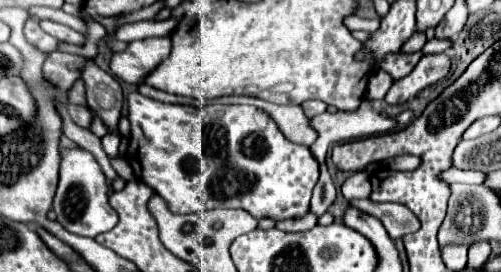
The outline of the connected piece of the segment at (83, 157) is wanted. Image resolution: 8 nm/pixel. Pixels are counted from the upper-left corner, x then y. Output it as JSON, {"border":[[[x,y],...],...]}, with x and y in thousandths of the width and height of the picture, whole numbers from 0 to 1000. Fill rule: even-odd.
{"border":[[[162,537],[122,551],[118,684],[106,735],[106,772],[114,787],[118,824],[126,824],[146,860],[162,860],[178,875],[222,846],[234,824],[234,779],[214,743],[214,699],[218,699],[214,654],[178,551]]]}

